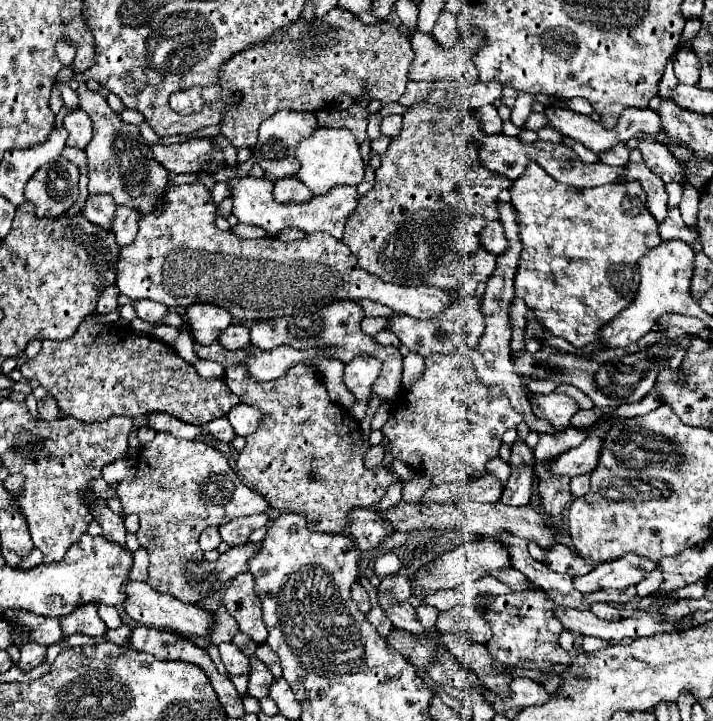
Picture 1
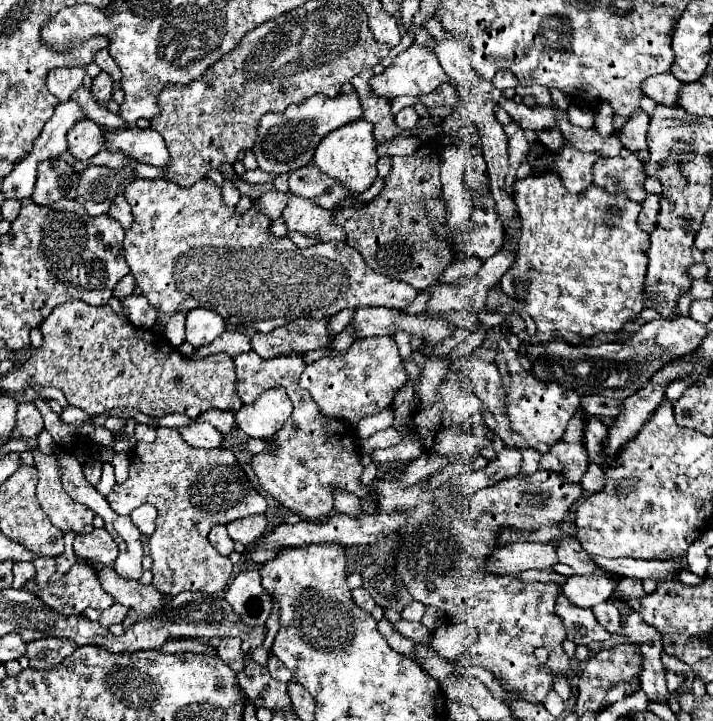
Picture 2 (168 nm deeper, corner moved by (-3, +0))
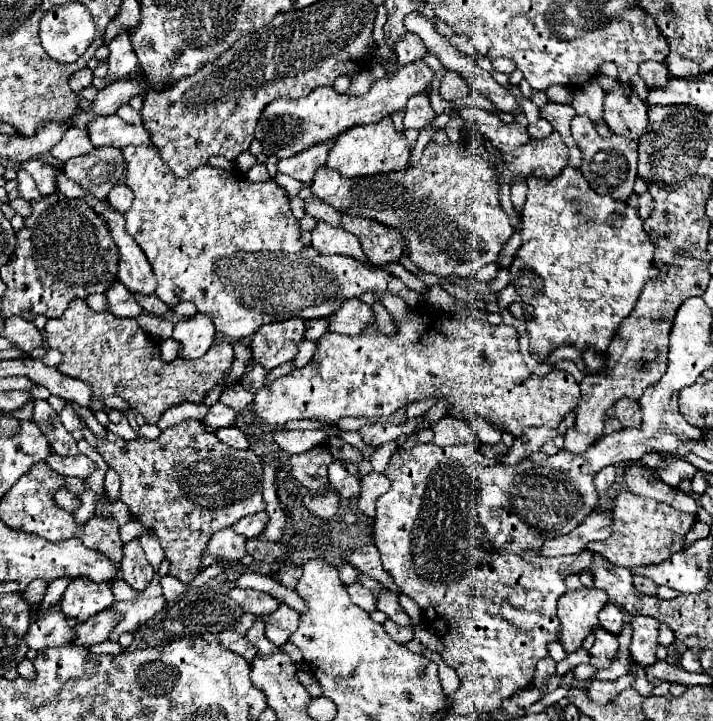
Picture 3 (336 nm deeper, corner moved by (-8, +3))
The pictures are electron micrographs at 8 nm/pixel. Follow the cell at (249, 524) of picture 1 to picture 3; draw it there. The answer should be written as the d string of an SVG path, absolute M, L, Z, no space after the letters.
M256 512L256 514L244 516L232 528L234 528L234 532L238 532L246 538L256 538L256 534L260 534L260 530L264 530L266 522L268 522L268 514L266 512Z

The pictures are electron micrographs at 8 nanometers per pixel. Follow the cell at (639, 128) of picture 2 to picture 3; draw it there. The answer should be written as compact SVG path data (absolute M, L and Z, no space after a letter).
M616 84L604 94L604 122L612 132L636 140L648 126L646 104L636 92L626 94L622 86Z

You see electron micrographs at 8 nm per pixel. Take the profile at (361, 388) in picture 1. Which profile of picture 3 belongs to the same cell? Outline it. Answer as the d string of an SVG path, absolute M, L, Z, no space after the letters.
M408 306L404 320L396 320L394 324L398 328L396 334L380 332L376 322L368 324L358 336L340 336L326 332L316 340L316 354L304 368L292 370L286 376L276 378L270 386L264 386L256 392L256 416L266 424L276 426L290 420L318 420L332 424L346 416L390 416L412 402L436 396L438 400L448 400L446 414L462 420L480 416L488 424L500 430L508 430L518 438L522 430L530 426L556 428L564 420L564 416L572 412L580 402L580 388L572 374L554 368L550 374L540 378L528 370L518 350L518 332L514 326L490 324L488 318L474 314L458 320L446 312L438 312L432 308L426 310L426 306Z

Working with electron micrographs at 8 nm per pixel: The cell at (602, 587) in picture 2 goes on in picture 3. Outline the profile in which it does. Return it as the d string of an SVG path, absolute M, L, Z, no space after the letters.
M596 588L568 590L558 598L558 618L560 632L558 642L564 650L576 652L584 638L598 626L598 612L608 604L608 594Z

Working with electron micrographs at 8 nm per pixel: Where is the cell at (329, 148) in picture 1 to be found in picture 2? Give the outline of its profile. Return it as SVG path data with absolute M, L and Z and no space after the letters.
M355 121L351 125L343 125L335 131L331 131L327 137L323 137L323 141L319 143L313 163L327 173L329 177L333 177L337 183L341 183L347 191L351 193L363 193L377 177L377 155L375 155L375 139L373 139L373 125L369 121Z

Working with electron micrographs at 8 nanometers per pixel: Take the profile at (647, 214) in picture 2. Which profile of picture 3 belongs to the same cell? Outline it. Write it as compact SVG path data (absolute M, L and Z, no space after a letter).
M644 192L644 194L630 194L630 198L626 200L626 204L638 208L642 220L648 218L648 214L652 212L652 198L650 198L648 192Z

